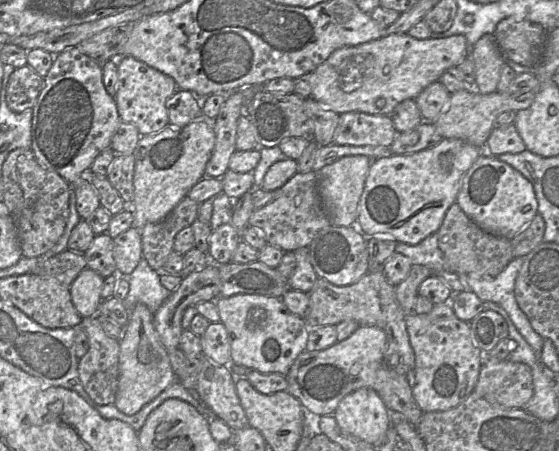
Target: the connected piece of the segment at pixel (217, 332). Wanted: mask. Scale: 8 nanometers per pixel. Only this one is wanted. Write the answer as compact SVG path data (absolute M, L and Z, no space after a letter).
M210 322L200 339L205 357L220 365L231 364L229 335L222 322Z

